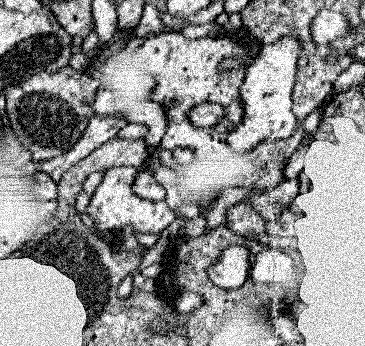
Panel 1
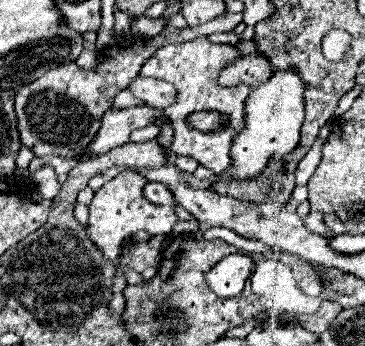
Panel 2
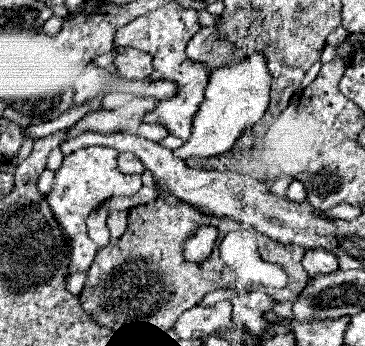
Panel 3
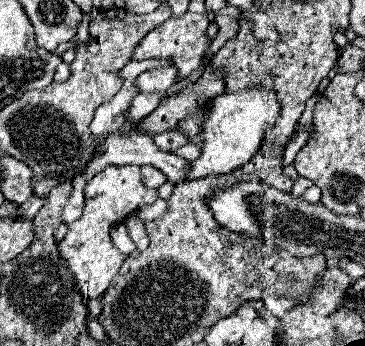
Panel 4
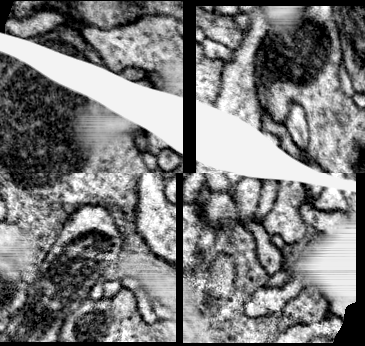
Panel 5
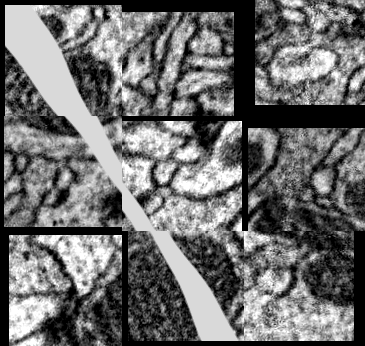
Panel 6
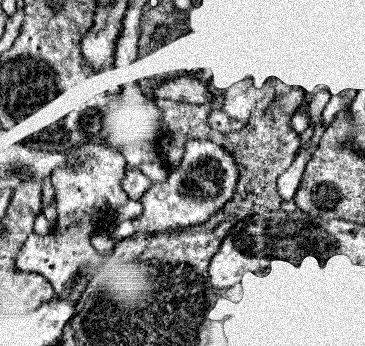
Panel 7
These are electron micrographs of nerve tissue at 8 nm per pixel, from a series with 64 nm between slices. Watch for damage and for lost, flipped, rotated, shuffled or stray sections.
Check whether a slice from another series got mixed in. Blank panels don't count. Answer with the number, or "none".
none

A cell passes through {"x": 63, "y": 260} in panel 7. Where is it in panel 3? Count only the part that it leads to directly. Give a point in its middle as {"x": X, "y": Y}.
{"x": 89, "y": 178}

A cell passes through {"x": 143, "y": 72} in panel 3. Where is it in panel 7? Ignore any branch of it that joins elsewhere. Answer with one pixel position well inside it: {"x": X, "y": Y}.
{"x": 187, "y": 90}

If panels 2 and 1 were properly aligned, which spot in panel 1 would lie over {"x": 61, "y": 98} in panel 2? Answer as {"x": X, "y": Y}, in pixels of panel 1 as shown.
{"x": 49, "y": 100}

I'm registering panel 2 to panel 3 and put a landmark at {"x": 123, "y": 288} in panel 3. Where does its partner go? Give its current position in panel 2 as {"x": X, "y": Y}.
{"x": 155, "y": 319}

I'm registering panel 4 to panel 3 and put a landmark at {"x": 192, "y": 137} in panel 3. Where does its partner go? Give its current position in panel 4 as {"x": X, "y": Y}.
{"x": 211, "y": 148}

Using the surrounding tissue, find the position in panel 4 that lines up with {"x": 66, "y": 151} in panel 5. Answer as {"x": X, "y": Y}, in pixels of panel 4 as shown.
{"x": 170, "y": 275}

